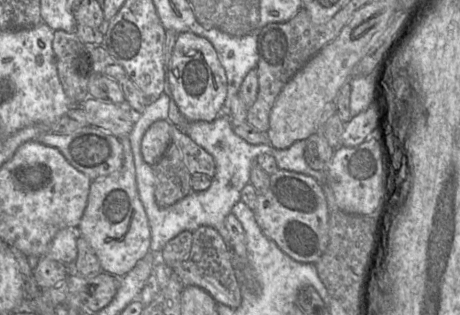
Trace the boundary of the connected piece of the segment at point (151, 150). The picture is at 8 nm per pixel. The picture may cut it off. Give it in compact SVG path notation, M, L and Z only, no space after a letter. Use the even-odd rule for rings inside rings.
M160 120L151 125L141 142L141 153L148 165L155 165L172 142L172 124Z

